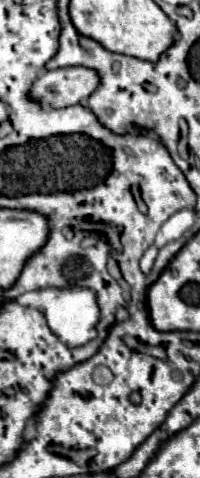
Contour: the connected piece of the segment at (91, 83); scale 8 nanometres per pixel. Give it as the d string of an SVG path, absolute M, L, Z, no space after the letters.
M72 66L46 70L32 82L30 98L40 106L66 108L82 104L98 88L98 84L98 74L90 68Z

